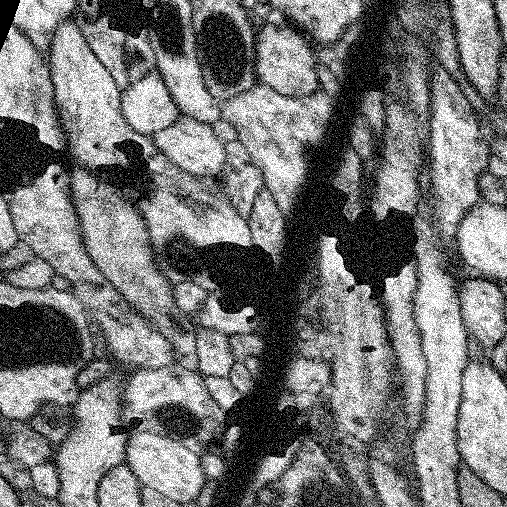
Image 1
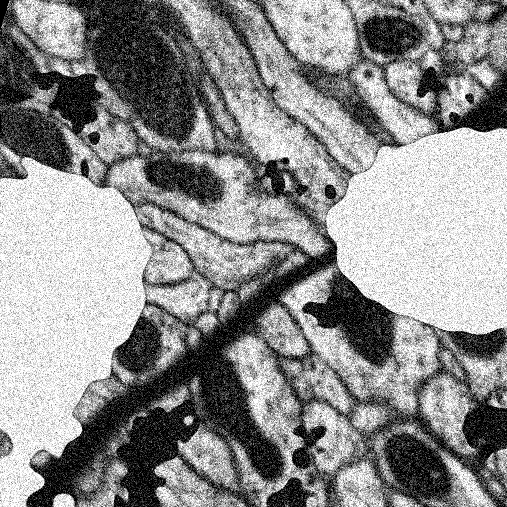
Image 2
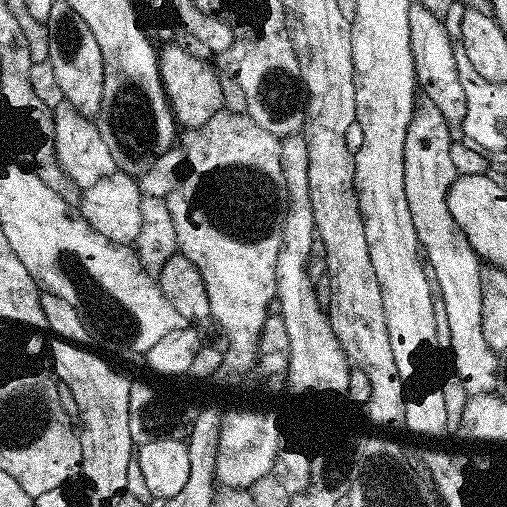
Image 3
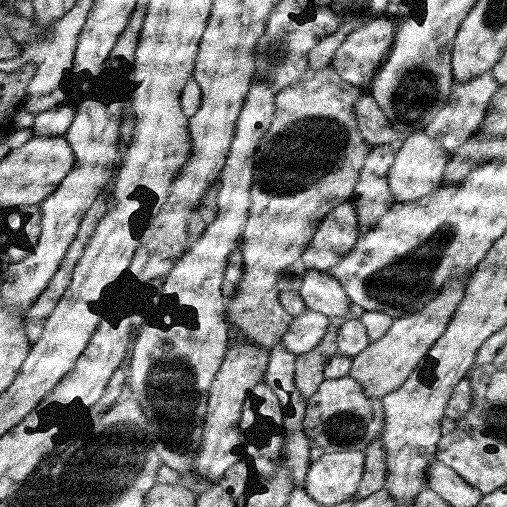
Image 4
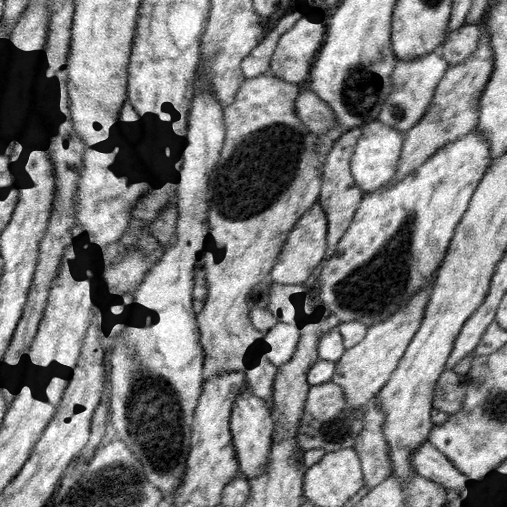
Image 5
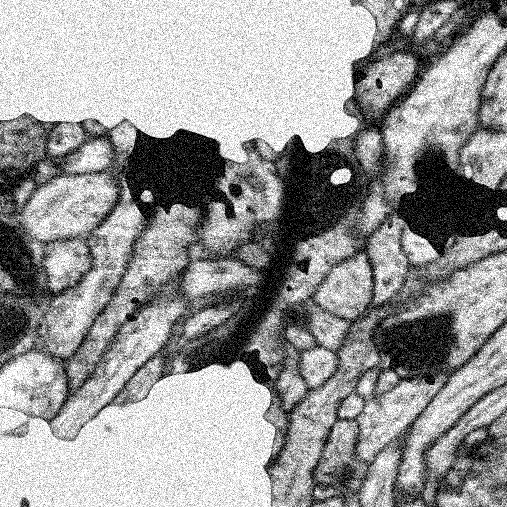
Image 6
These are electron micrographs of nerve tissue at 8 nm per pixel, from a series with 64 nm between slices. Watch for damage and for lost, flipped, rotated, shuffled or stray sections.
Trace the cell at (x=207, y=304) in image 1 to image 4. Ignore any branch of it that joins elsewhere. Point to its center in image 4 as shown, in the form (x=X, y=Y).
(x=322, y=293)

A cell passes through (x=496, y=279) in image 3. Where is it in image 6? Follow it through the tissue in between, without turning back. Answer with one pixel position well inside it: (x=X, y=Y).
(x=68, y=260)

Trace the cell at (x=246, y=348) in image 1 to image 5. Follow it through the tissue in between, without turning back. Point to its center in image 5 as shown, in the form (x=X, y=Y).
(x=271, y=176)

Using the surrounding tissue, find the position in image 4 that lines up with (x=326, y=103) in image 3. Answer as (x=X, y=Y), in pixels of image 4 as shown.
(x=230, y=60)

